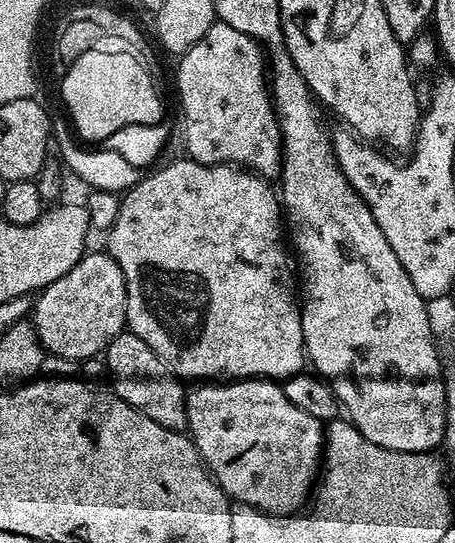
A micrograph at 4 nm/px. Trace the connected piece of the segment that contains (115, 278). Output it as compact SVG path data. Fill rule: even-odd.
M104 250L92 251L82 255L59 281L47 285L36 296L31 322L48 354L84 361L92 355L100 356L109 342L126 330L127 289L123 269Z

